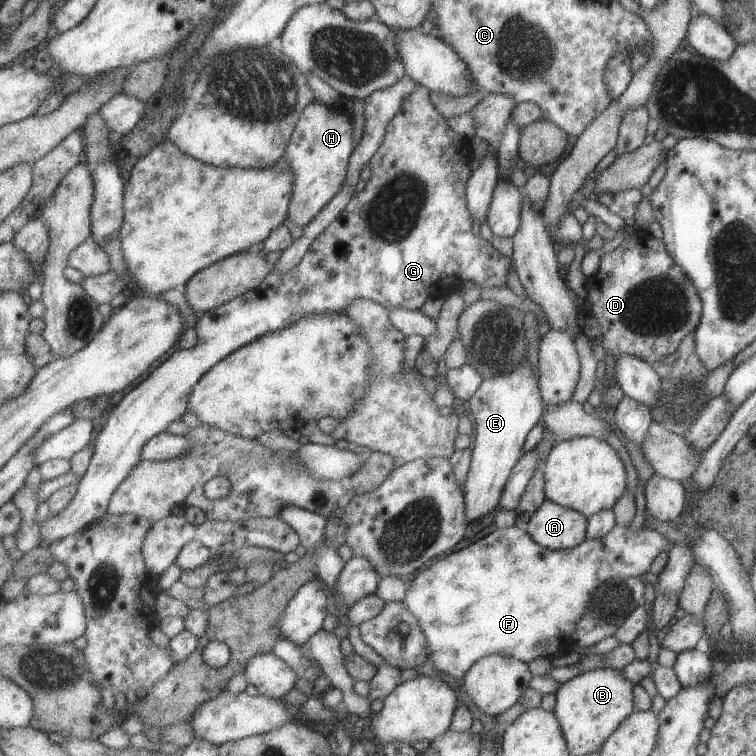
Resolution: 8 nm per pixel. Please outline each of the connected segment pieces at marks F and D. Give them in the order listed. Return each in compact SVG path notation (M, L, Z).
M640 524L629 525L613 525L613 528L609 529L604 535L601 535L598 539L585 538L583 542L575 545L573 548L567 550L554 551L548 548L539 546L525 531L511 525L510 527L495 529L483 538L476 540L472 545L466 546L458 551L452 551L447 556L442 556L438 561L432 561L432 565L429 568L425 568L423 572L418 572L412 577L412 584L405 597L404 603L411 609L420 624L424 637L426 638L426 647L428 648L428 660L431 664L445 674L451 676L459 682L463 679L463 676L469 670L471 663L474 663L479 657L483 655L499 654L503 656L512 656L520 661L527 662L539 657L545 657L550 659L552 655L559 656L565 652L571 652L574 650L570 648L568 643L571 642L570 635L575 630L576 624L580 621L580 618L584 615L584 612L588 609L588 604L593 598L593 594L596 588L609 579L617 577L637 577L645 575L650 570L650 564L652 560L657 556L658 552L669 550L672 544L668 542L666 538L663 538L659 533L646 529Z
M632 229L631 235L614 250L600 255L598 271L586 277L587 294L582 310L599 324L602 348L609 354L608 361L629 353L656 365L667 354L673 354L683 336L693 333L699 324L702 306L693 283L666 252L663 241L652 235L645 237L645 234L646 229Z

